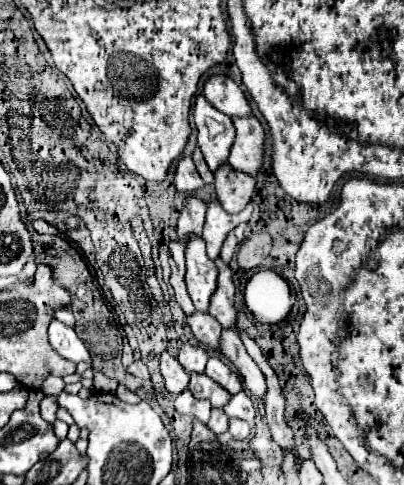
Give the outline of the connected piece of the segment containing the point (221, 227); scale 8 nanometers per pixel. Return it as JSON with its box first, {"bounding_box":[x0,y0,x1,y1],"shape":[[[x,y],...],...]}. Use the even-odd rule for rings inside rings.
{"bounding_box":[204,199,252,261],"shape":[[[214,199],[208,203],[208,211],[206,211],[206,223],[204,223],[204,241],[206,241],[206,249],[208,249],[208,257],[214,261],[220,253],[220,247],[226,239],[226,235],[238,225],[238,223],[246,223],[252,215],[252,203],[246,205],[244,211],[232,215],[226,213],[222,209],[222,205]]]}

